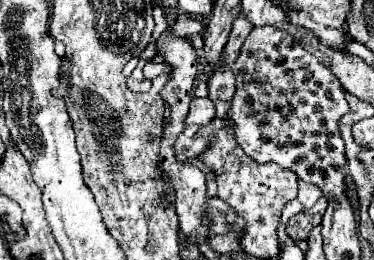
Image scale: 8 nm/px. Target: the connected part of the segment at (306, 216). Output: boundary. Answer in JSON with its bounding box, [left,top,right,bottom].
[292,198,328,240]

